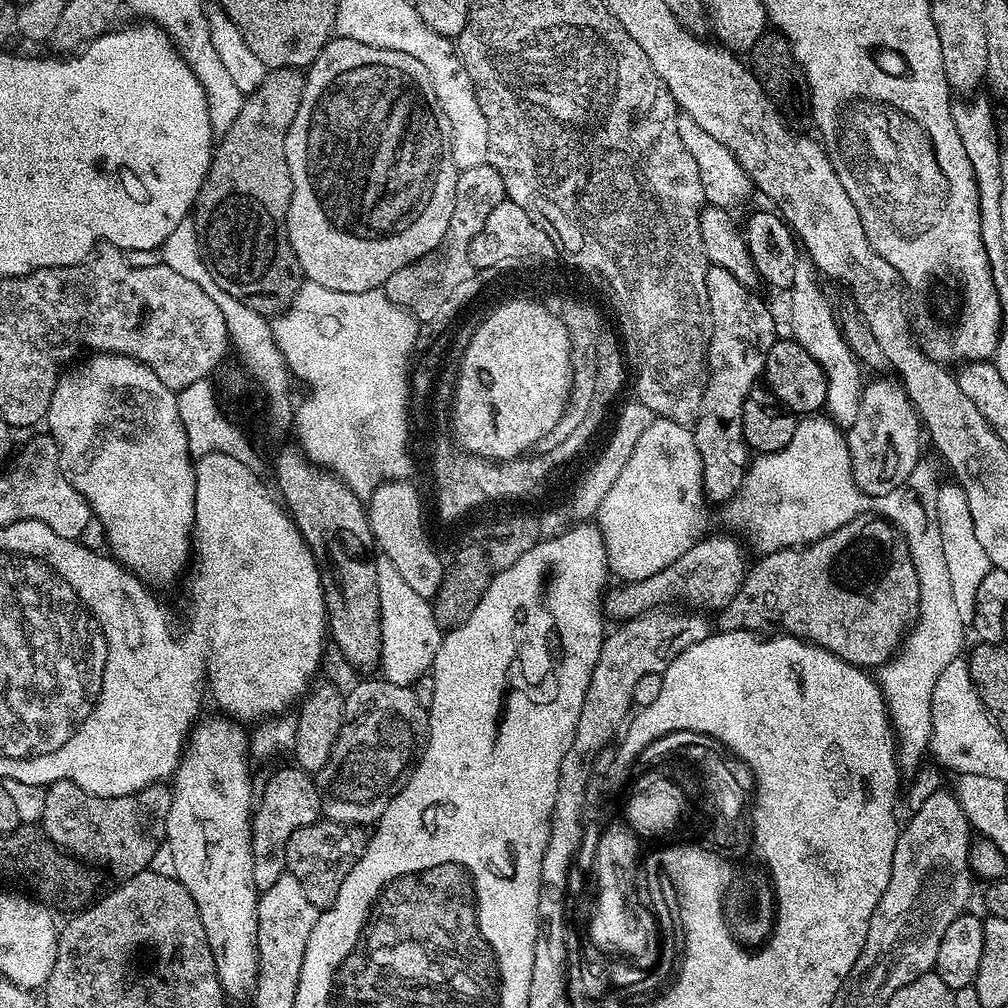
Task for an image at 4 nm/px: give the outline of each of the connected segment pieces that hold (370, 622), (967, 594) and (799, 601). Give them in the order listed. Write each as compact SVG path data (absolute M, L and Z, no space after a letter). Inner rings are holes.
M302 451L295 452L280 452L276 456L276 488L280 491L279 499L282 501L283 507L292 517L296 528L299 529L308 548L312 551L312 557L316 559L316 567L320 570L320 585L324 587L324 614L328 618L328 632L330 640L340 647L340 652L344 655L344 660L348 664L353 664L356 668L373 668L375 669L380 663L380 651L382 650L383 642L380 636L380 603L378 602L378 574L376 573L376 565L373 563L372 550L374 552L374 541L372 536L371 526L369 524L366 504L361 497L357 496L335 472L320 467L312 463Z
M941 483L938 487L938 526L942 530L942 554L946 554L946 567L950 569L950 586L954 586L954 602L958 602L958 610L968 618L976 611L978 586L982 586L982 578L986 578L993 567L975 533L974 518L970 516L970 502L966 502L964 489L959 483L951 483ZM952 544L961 544L964 549L955 552Z
M879 514L856 516L850 522L843 524L838 530L834 530L828 536L823 536L821 540L815 540L812 544L805 544L803 547L799 548L783 548L777 552L769 552L761 555L759 558L761 560L758 561L757 564L753 563L751 567L749 567L742 586L738 586L738 594L734 594L734 598L730 598L730 602L725 608L719 609L719 631L795 636L797 640L806 640L810 644L816 644L818 647L834 653L836 656L839 656L840 659L846 661L847 664L855 664L865 670L870 670L881 662L892 659L892 657L896 655L920 607L918 574L914 570L914 562L912 561L912 555L908 549L906 538L891 520L886 520ZM816 568L824 568L824 584L816 577Z

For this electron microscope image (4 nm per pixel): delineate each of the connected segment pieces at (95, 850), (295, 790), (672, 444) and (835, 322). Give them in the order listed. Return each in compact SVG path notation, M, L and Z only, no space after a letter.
M55 780L47 785L44 796L44 816L48 821L42 824L45 836L51 838L65 853L84 860L101 860L112 867L117 881L128 880L134 874L145 871L148 864L165 847L166 814L170 814L172 805L172 788L167 783L152 784L149 788L138 790L125 796L99 796L82 790L72 780Z
M297 766L290 768L280 768L268 780L268 785L264 788L264 793L259 793L258 803L252 813L252 873L256 883L257 893L270 890L278 878L286 875L288 863L286 862L286 842L290 842L290 834L302 826L310 826L315 820L322 816L322 797L320 789L316 786L316 781L309 773Z
M653 419L652 427L645 430L642 438L638 438L638 446L634 446L634 454L630 454L630 462L626 462L622 474L618 474L618 482L614 482L614 486L610 486L610 494L606 494L606 498L600 504L598 527L601 534L604 535L604 545L611 575L613 577L620 576L616 578L624 582L635 582L650 578L662 571L668 564L673 564L686 550L690 550L692 544L705 535L704 527L708 524L708 516L704 513L704 504L706 505L706 497L704 495L704 479L702 478L702 458L698 454L693 429L673 420Z
M800 258L796 261L794 282L790 289L792 295L792 332L795 340L807 350L811 356L822 366L824 376L828 380L826 386L827 415L833 424L841 429L851 428L854 418L858 418L860 399L864 393L865 377L860 377L862 366L853 355L847 341L844 340L841 321L832 313L824 292L820 289L818 273L811 260Z

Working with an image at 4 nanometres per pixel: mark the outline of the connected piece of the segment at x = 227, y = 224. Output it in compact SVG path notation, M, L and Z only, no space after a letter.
M273 68L265 75L262 86L258 86L258 90L251 92L247 99L245 99L238 118L234 118L234 126L230 126L230 130L226 130L219 137L212 154L212 165L208 167L208 177L202 182L200 193L196 195L194 223L196 233L200 235L202 252L206 257L206 263L211 275L213 277L217 276L224 283L224 288L229 292L229 297L250 298L246 296L261 296L264 300L284 300L284 302L290 302L295 298L296 292L300 289L302 283L300 263L294 254L292 243L288 237L288 211L290 210L290 202L292 201L292 175L290 174L290 166L286 162L284 136L288 132L290 122L300 105L300 99L304 93L304 78L305 73L298 68Z

